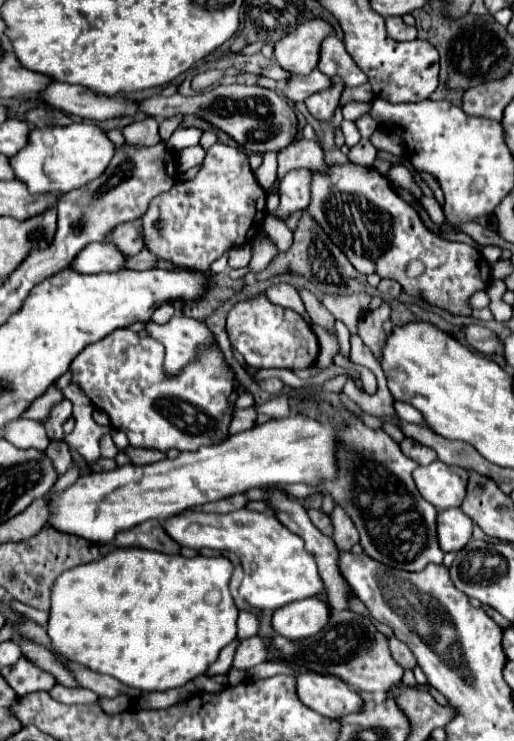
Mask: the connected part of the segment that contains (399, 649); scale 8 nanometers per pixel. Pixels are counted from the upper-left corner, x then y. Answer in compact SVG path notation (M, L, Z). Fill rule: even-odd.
M389 637L389 649L391 649L391 655L393 659L403 667L403 669L413 669L417 663L415 663L415 657L413 653L409 651L409 647L405 643L401 643L399 639L395 637Z

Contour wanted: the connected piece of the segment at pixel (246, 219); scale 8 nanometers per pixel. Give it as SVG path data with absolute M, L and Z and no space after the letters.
M217 143L207 149L203 167L199 169L199 173L193 179L179 181L171 191L157 195L151 201L147 213L141 217L145 249L149 249L155 257L173 263L175 267L191 267L191 269L207 271L209 265L215 259L219 259L225 251L251 243L253 237L261 231L261 221L263 221L263 217L267 217L265 197L267 197L267 193L259 187L251 167L249 167L247 155L243 151L239 151L237 147Z

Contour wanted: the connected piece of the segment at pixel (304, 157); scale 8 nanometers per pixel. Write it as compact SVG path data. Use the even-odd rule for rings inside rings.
M295 139L289 147L285 147L285 151L280 151L277 156L277 180L268 190L273 192L279 187L283 175L291 169L323 169L325 161L323 161L323 151L319 147L317 141L309 141L309 139Z

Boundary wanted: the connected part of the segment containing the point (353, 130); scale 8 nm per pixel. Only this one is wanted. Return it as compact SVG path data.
M343 121L341 130L345 138L345 144L353 147L361 139L361 134L353 121Z

